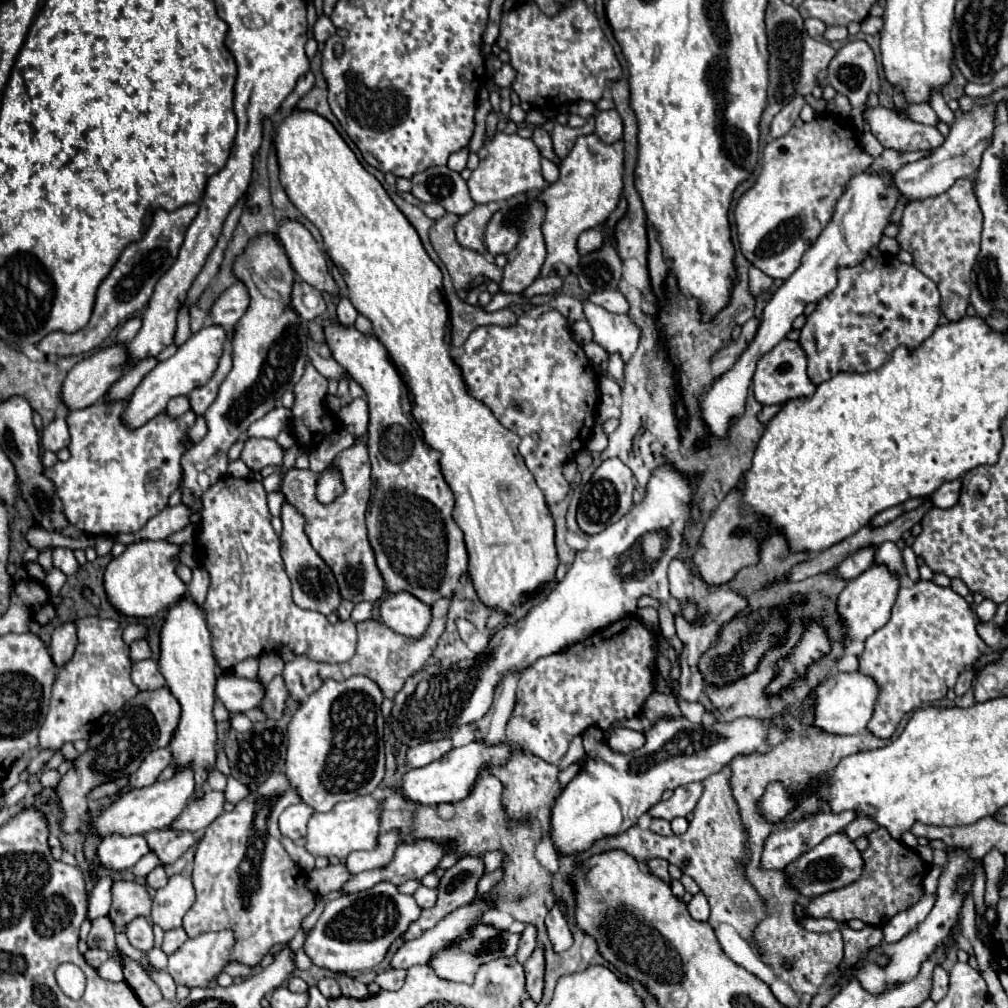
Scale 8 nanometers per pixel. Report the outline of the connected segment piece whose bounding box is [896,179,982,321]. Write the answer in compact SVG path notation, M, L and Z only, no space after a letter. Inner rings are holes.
M958 179L936 199L908 203L898 227L900 231L896 241L900 249L908 251L914 257L914 265L938 285L942 295L942 313L948 321L960 321L970 303L970 273L980 253L982 231L982 211L978 209L972 181Z

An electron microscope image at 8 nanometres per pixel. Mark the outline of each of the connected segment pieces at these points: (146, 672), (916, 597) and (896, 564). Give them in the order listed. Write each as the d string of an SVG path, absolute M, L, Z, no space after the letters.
M144 659L132 665L132 681L140 691L160 689L164 685L164 677L152 659Z
M903 574L890 621L866 639L864 651L858 657L858 671L872 677L880 689L874 715L868 721L868 731L874 737L890 739L906 713L918 709L924 703L942 699L946 691L954 687L958 675L970 671L984 653L988 653L988 645L980 639L976 631L976 615L964 597L952 591L952 587L940 587L932 581L913 582L907 574Z
M886 541L878 545L874 553L874 565L884 565L892 575L902 575L904 573L904 561L902 561L902 551L896 547L896 543Z

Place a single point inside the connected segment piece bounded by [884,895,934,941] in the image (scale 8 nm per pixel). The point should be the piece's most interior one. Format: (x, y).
(899, 925)

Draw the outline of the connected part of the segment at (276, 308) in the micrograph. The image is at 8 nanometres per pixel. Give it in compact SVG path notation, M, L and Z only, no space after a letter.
M260 235L248 243L242 255L234 261L234 273L240 281L250 289L250 309L244 313L232 341L234 367L230 375L220 385L220 393L216 401L204 413L208 423L208 433L194 445L190 445L182 455L182 503L190 509L190 523L200 521L202 511L202 493L204 489L198 483L198 473L204 471L210 483L222 479L228 467L228 449L246 433L248 425L256 419L264 417L272 411L282 393L292 389L308 363L306 353L306 331L302 329L302 321L288 307L290 289L294 285L294 273L286 251L274 235Z

